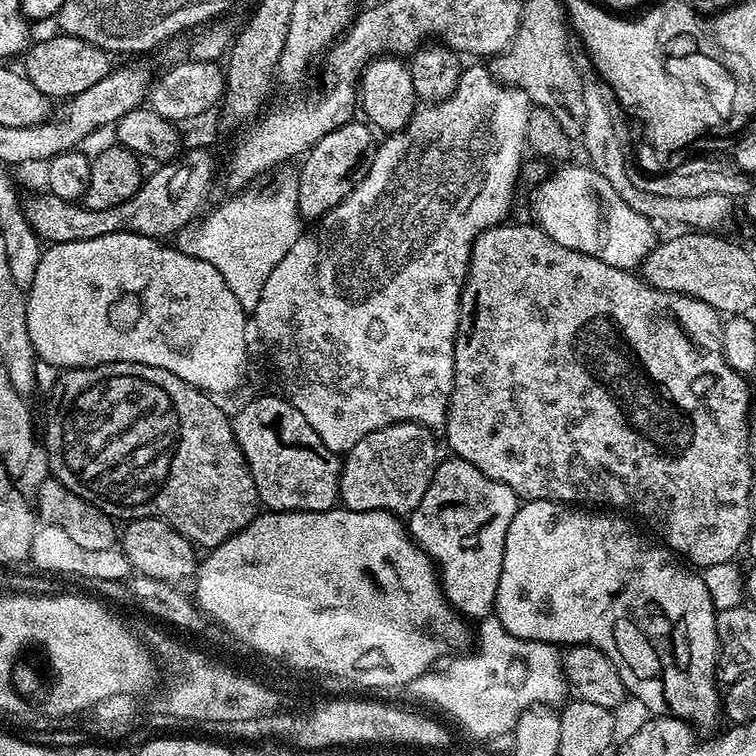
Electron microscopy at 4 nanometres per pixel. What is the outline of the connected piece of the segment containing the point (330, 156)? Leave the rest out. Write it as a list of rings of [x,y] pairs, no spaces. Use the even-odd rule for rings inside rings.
[[[367,123],[343,124],[330,130],[304,153],[302,157],[304,165],[301,166],[300,177],[296,180],[294,201],[297,212],[305,221],[307,219],[312,220],[311,222],[319,221],[320,217],[340,205],[345,196],[352,191],[354,177],[357,175],[356,167],[360,163],[363,165],[366,157],[373,151],[372,135],[373,129]]]

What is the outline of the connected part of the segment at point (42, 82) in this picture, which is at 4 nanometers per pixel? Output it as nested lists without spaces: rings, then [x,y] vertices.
[[[69,32],[48,36],[25,51],[23,69],[29,80],[48,98],[58,100],[76,96],[108,76],[111,55],[96,45],[74,37]]]

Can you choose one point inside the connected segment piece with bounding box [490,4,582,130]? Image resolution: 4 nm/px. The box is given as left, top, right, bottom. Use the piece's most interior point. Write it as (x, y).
(537, 61)

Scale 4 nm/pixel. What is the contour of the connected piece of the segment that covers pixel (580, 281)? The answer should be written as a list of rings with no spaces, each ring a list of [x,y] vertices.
[[[505,222],[495,228],[487,228],[472,243],[472,252],[476,255],[476,270],[472,280],[490,280],[482,284],[484,298],[480,302],[486,308],[502,302],[502,314],[506,316],[504,322],[508,320],[508,328],[504,326],[500,332],[500,348],[492,348],[492,354],[478,354],[478,348],[459,346],[458,350],[452,350],[452,393],[449,394],[447,416],[442,425],[442,432],[448,435],[448,444],[452,447],[451,455],[457,460],[470,462],[470,466],[482,470],[486,478],[502,482],[511,495],[524,502],[554,500],[569,506],[603,506],[608,510],[629,512],[624,514],[637,516],[663,547],[677,557],[685,556],[689,565],[697,564],[692,565],[697,569],[735,561],[736,551],[743,546],[748,527],[754,520],[754,513],[748,508],[748,491],[754,482],[754,464],[748,459],[749,442],[744,438],[744,422],[750,417],[748,384],[744,381],[747,379],[732,368],[724,357],[720,345],[721,313],[693,296],[658,290],[647,284],[635,271],[615,268],[590,254],[562,246],[535,223],[512,223]]]

